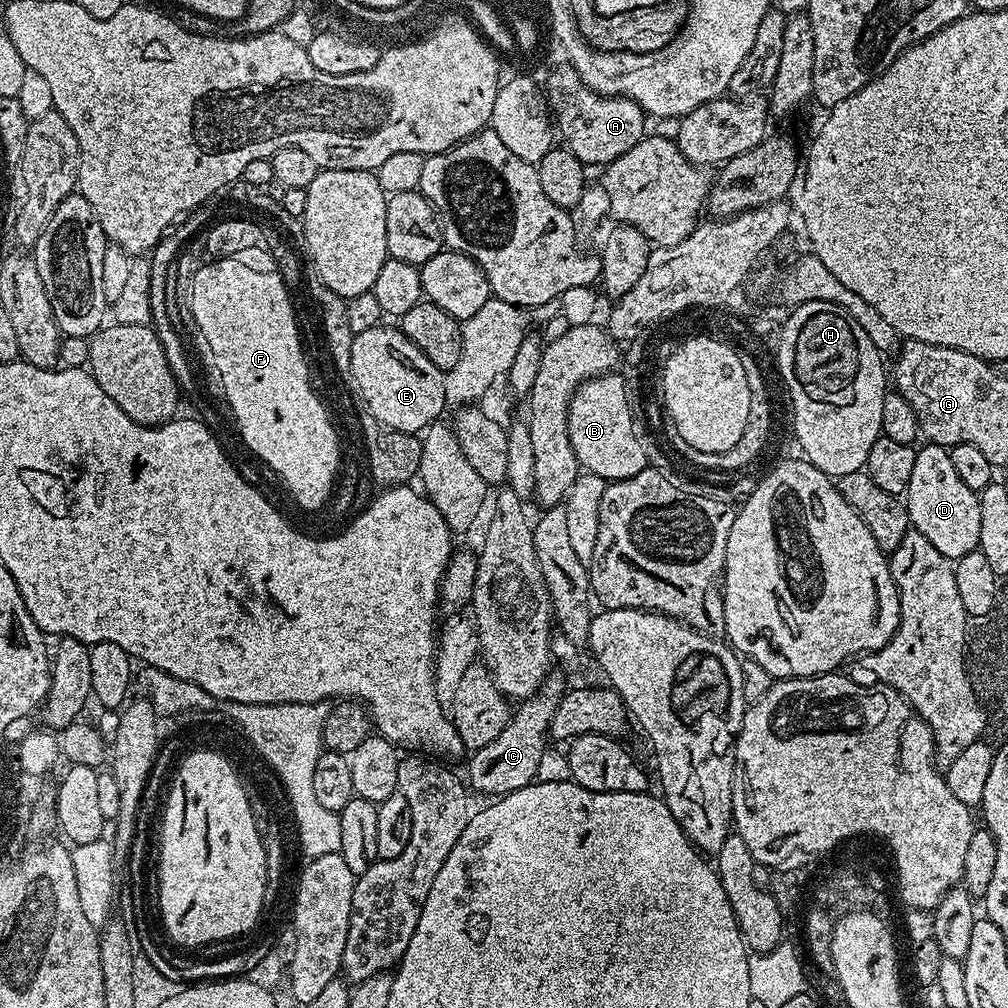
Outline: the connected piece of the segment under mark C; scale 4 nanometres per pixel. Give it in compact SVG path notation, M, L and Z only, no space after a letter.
M549 671L540 688L519 705L521 708L517 712L515 709L509 715L508 726L498 734L498 738L471 753L466 780L474 792L476 790L489 796L501 796L525 788L536 780L539 759L548 747L550 718L554 718L554 710L566 691L564 677L563 671Z

